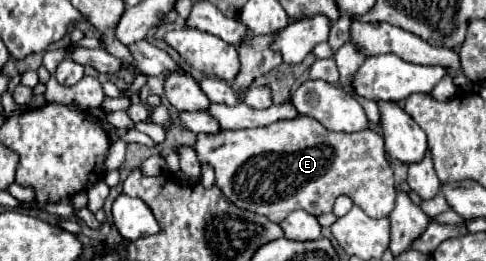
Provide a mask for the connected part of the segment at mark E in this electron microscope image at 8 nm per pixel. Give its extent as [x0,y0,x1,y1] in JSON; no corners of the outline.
[193,115,395,223]

